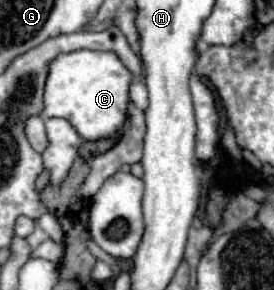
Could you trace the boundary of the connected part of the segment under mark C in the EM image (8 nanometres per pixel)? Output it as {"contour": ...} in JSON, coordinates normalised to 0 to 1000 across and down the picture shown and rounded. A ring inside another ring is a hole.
{"contour":[[[292,169],[212,190],[168,272],[161,403],[248,410],[314,486],[416,472],[467,403],[467,300],[489,272],[409,176]]]}

